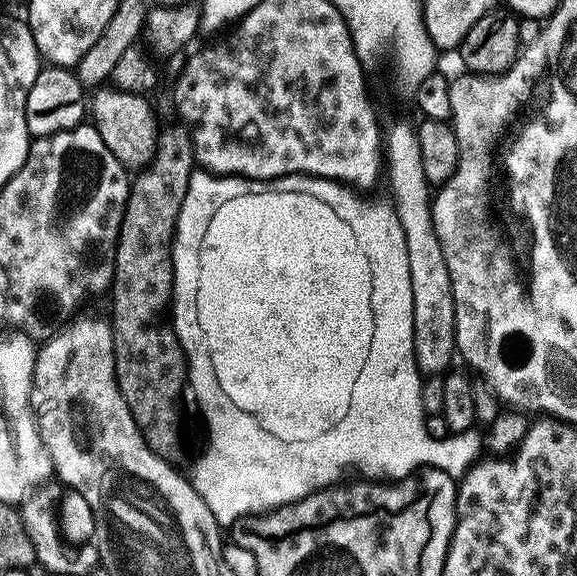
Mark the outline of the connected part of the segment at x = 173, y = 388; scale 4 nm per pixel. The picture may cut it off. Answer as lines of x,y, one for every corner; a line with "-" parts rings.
185,124
170,125
157,134
154,154
147,165
131,180
128,203
118,232
118,246
114,249
114,374
120,391
128,403
128,411
136,419
148,447
156,455
173,458
178,449
178,396
188,381
186,357
169,324
162,325
161,317
172,295
174,268
170,263
170,246
174,237
174,223
180,215
190,177
196,172
194,135

